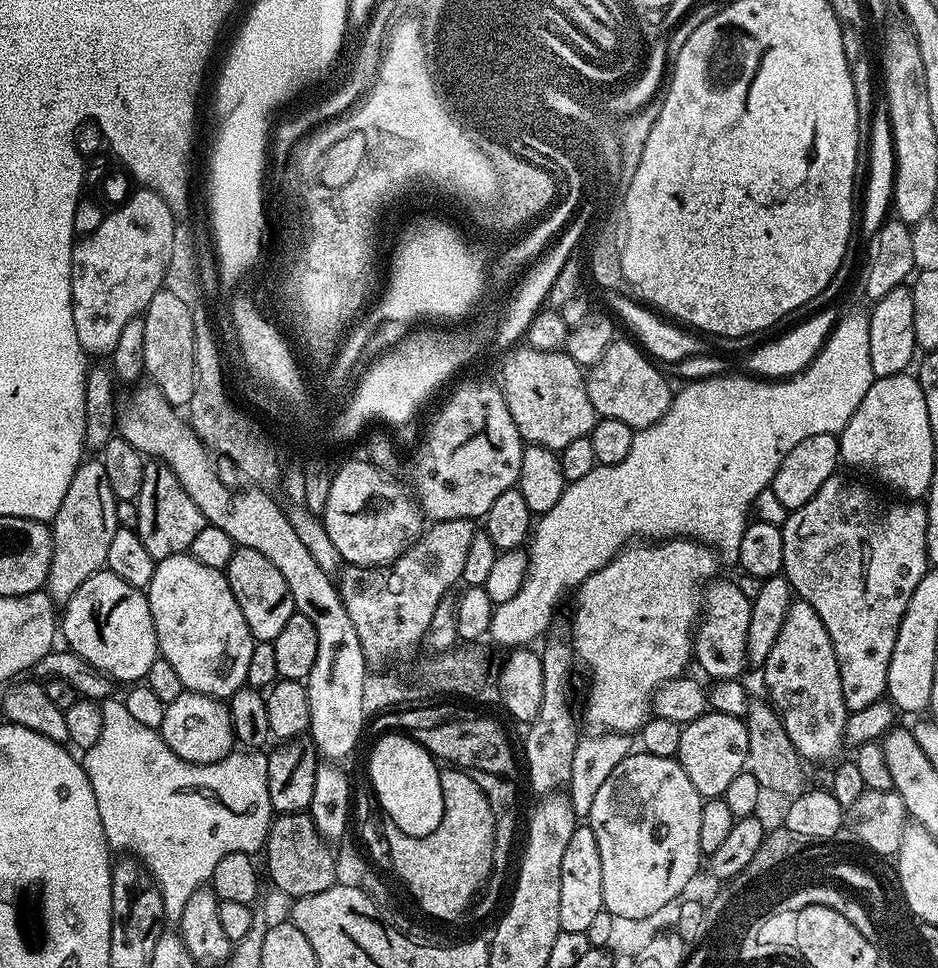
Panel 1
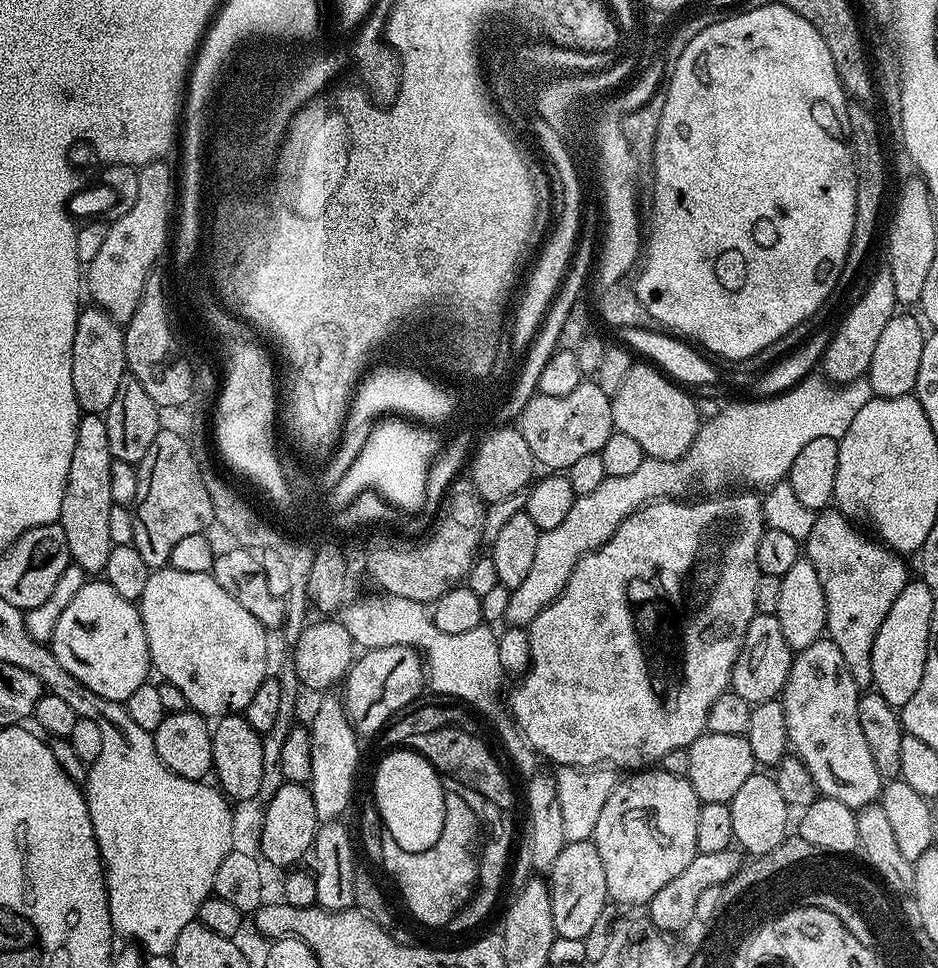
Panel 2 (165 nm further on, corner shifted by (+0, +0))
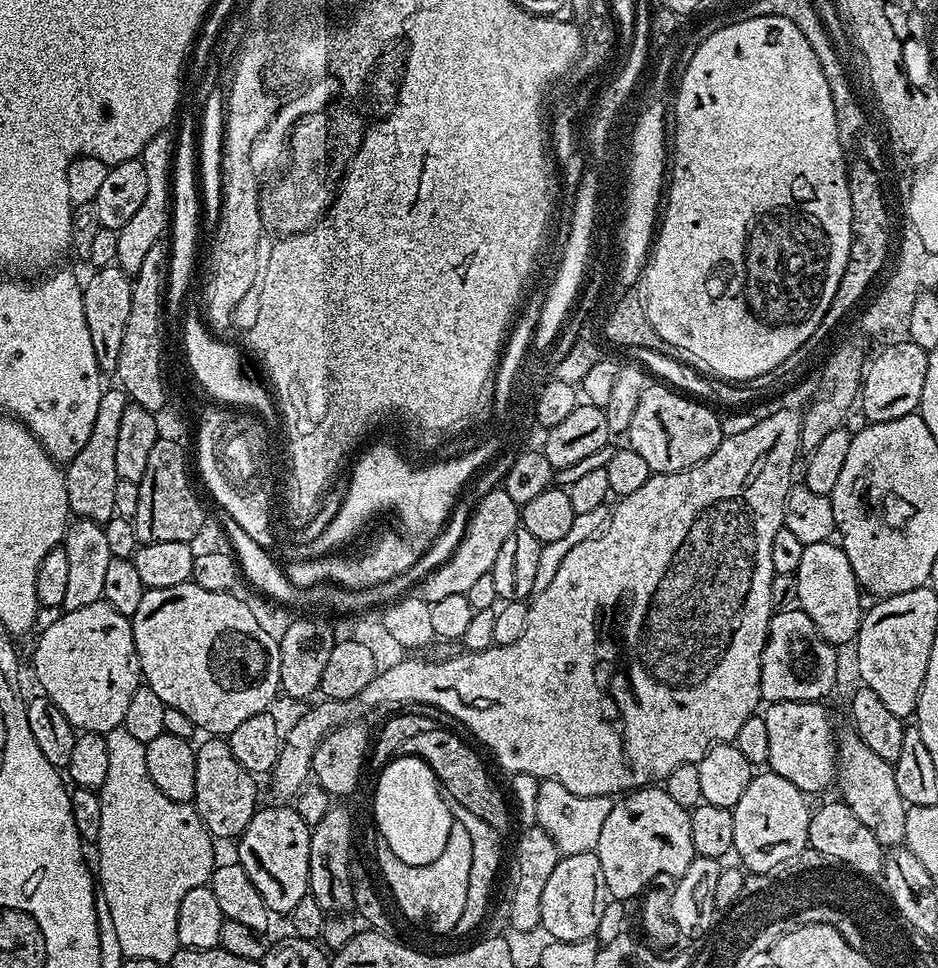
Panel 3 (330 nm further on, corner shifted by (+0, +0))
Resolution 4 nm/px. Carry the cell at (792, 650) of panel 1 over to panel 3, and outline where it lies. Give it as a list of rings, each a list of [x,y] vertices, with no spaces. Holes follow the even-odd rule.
[[[848,730],[838,740],[838,780],[842,802],[878,838],[885,849],[903,845],[906,834],[906,805],[902,794],[898,794],[898,782],[894,782],[894,767],[887,764],[855,731]]]

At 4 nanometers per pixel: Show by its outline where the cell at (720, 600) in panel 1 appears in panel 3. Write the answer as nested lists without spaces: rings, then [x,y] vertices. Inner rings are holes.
[[[799,606],[773,611],[762,650],[761,697],[768,704],[823,701],[823,696],[830,695],[836,684],[836,652],[837,649],[818,634],[818,626],[810,622]]]

